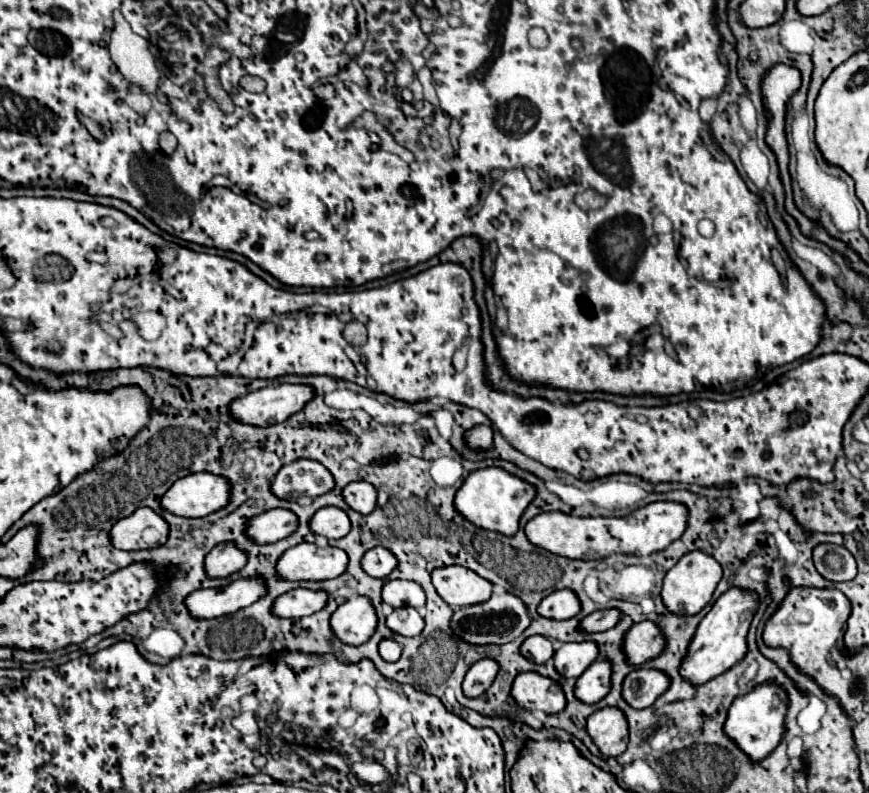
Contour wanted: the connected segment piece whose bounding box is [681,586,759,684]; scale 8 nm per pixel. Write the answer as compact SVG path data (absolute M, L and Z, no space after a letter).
M733 586L725 594L721 594L719 600L713 604L711 612L697 626L695 638L689 646L689 656L683 660L681 674L693 684L703 684L741 662L747 654L747 634L757 608L759 594L755 590Z

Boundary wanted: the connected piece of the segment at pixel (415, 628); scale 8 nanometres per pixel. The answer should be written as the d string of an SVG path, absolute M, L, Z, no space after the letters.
M403 606L403 608L395 608L389 616L387 616L387 626L403 636L419 636L423 632L425 620L423 616L411 608L411 606Z

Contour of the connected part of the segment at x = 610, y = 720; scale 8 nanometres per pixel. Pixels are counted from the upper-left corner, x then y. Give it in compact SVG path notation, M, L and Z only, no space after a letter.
M615 706L595 710L587 718L587 732L605 756L619 756L629 742L627 716Z

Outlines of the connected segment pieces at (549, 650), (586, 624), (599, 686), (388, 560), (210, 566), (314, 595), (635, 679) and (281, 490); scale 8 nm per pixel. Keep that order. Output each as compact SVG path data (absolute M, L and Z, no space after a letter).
M541 634L537 636L531 636L523 642L521 646L521 654L527 656L529 660L537 662L537 664L543 664L547 660L553 658L555 654L555 648L553 648L553 640L551 638L543 638Z
M605 608L605 610L595 610L593 614L589 614L583 622L581 628L587 632L605 632L611 630L621 618L621 610L619 608Z
M607 658L595 660L579 676L579 680L575 684L575 696L587 704L599 702L611 690L611 674L613 674L613 666L611 666L611 662L607 662Z
M375 546L375 548L367 550L361 560L363 570L367 574L371 574L373 578L387 578L397 568L397 564L399 564L397 556L383 546Z
M227 542L215 546L205 558L205 570L211 578L225 578L233 572L239 572L247 564L247 554L237 546L227 546Z
M295 588L275 600L273 614L281 618L301 618L301 616L311 616L313 612L323 610L323 606L327 606L325 590Z
M637 668L623 682L623 698L633 708L647 708L667 692L667 686L671 686L671 678L663 670Z
M295 460L283 466L271 484L271 490L287 500L299 500L305 494L321 496L333 488L333 474L317 460Z

